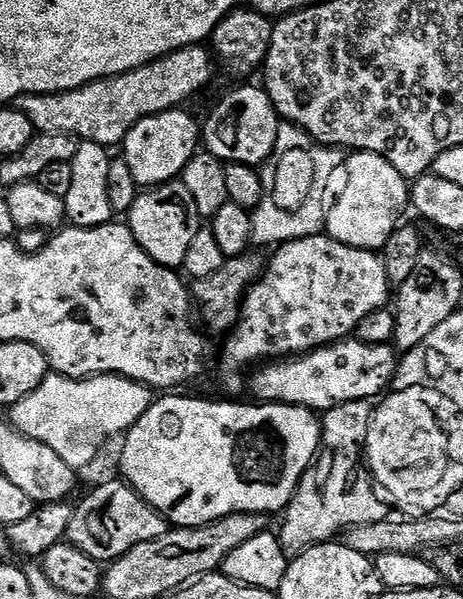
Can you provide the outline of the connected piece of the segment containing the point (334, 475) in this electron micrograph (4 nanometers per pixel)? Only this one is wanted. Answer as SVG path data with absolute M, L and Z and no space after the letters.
M349 401L324 413L321 444L325 452L320 453L310 469L303 473L292 498L294 504L284 511L285 518L277 532L282 551L289 560L311 546L332 541L351 526L376 523L390 517L390 505L383 504L384 499L378 494L372 479L366 473L359 473L357 468L361 464L360 454L366 445L372 413L368 401Z

